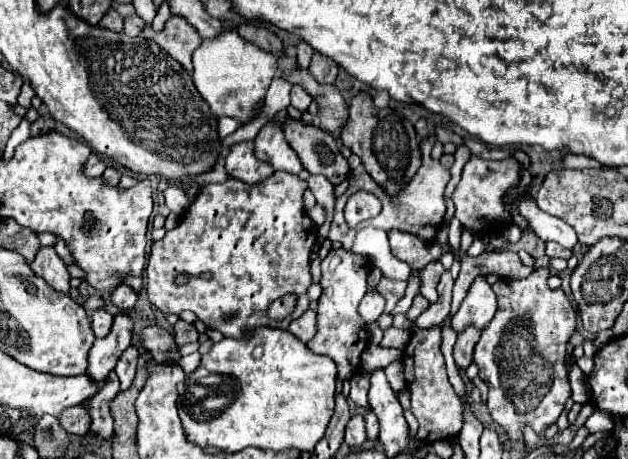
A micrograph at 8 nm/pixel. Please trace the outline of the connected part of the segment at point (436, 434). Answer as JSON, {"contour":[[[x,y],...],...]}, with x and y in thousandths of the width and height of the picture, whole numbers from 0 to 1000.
{"contour":[[[702,708],[667,717],[658,712],[658,730],[651,752],[642,765],[642,791],[645,791],[645,826],[654,856],[654,900],[667,917],[664,956],[674,956],[677,965],[712,956],[734,939],[737,930],[737,874],[731,861],[725,861],[721,843],[712,830],[709,808],[709,782],[702,769]]]}

